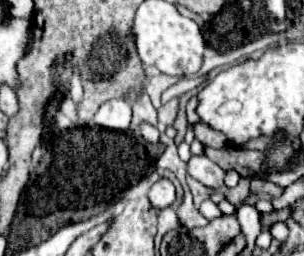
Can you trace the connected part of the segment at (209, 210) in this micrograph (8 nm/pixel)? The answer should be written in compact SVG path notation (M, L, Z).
M208 198L208 200L204 200L204 202L200 204L200 208L198 208L198 210L200 210L200 214L202 214L204 218L208 218L208 220L212 220L212 218L216 218L216 216L220 216L220 214L222 214L210 198Z

